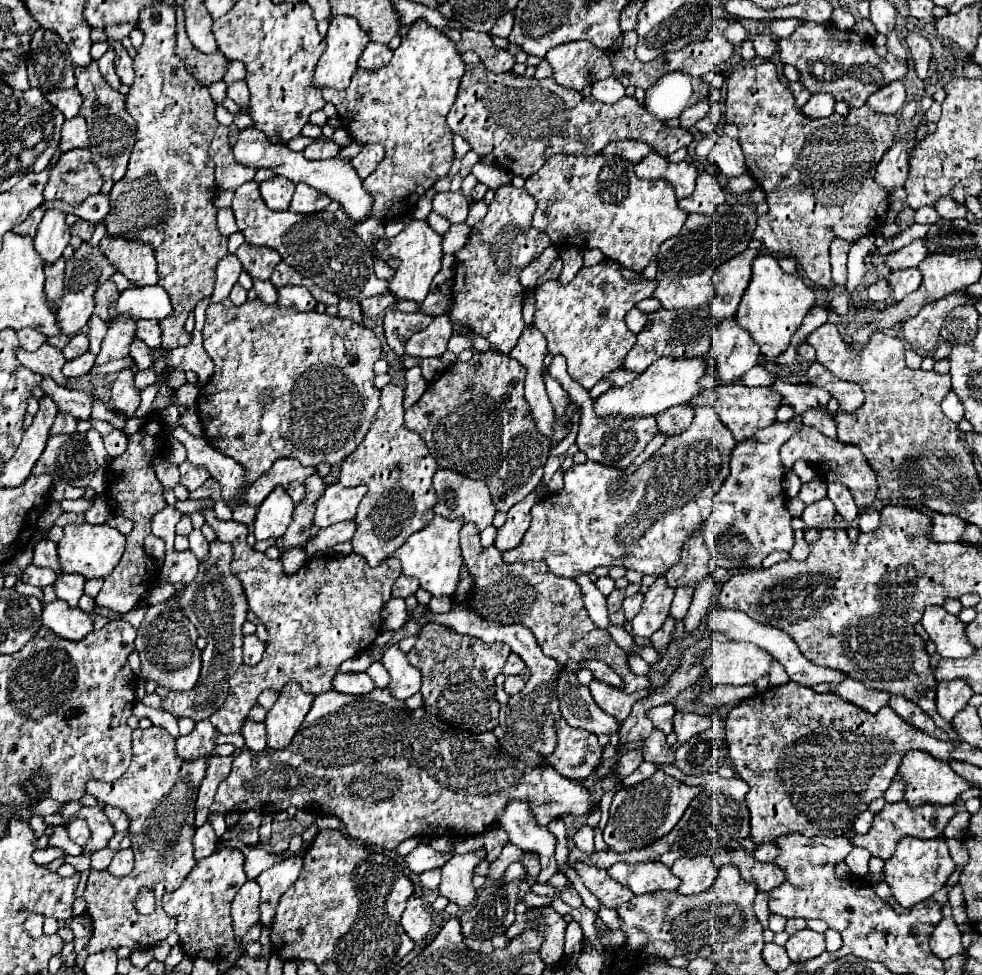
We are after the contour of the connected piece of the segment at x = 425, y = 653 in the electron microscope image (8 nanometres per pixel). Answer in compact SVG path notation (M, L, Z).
M426 623L414 647L408 651L408 661L420 669L426 713L470 733L492 731L498 725L498 703L494 697L494 679L502 673L510 647L502 643L484 643L482 639L456 635L446 625Z

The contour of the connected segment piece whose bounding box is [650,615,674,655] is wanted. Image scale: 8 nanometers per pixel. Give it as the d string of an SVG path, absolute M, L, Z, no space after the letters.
M668 615L666 621L664 621L664 625L662 625L662 627L650 637L650 641L654 643L654 647L658 649L660 655L668 649L668 643L670 643L670 635L672 635L672 631L674 631L674 619Z

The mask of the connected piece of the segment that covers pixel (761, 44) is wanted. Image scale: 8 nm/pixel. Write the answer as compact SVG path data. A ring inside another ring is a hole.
M756 35L754 49L756 49L756 55L760 55L762 59L770 59L776 51L776 41L770 35Z

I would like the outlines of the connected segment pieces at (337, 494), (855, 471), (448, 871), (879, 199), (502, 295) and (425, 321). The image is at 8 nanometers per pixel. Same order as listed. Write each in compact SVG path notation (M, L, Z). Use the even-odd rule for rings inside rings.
M330 483L326 485L324 493L314 503L314 525L326 529L334 523L348 521L356 517L358 503L362 501L366 493L366 485L358 487L344 487L342 483Z
M802 425L798 429L798 433L782 445L780 457L782 457L784 471L788 471L798 459L804 459L806 463L810 463L814 467L814 471L824 481L828 481L828 483L834 481L834 483L846 485L860 509L866 509L866 507L870 507L876 501L876 493L878 493L876 473L872 471L872 467L870 467L868 459L864 457L864 453L856 445L852 445L852 443L842 443L838 439L830 439L824 433L820 433L818 429Z
M470 851L466 855L452 855L450 861L442 867L442 881L438 885L440 895L458 903L460 907L468 907L476 895L472 887L472 871L484 859L484 851Z
M764 61L760 65L748 65L738 71L728 73L728 95L726 95L726 123L732 123L740 129L738 143L742 145L746 157L746 169L756 179L758 187L766 191L768 213L758 217L754 229L754 239L768 251L782 253L788 257L800 259L800 267L808 273L810 281L828 287L830 285L830 261L828 247L834 237L854 243L856 239L874 233L882 223L888 211L888 191L874 181L876 165L882 155L890 149L894 135L898 131L898 119L894 115L882 115L870 111L866 105L860 109L850 109L846 117L834 113L822 119L810 119L800 115L796 109L794 93L786 83L780 81L776 65Z
M502 185L494 201L488 205L486 217L476 223L470 231L468 243L456 257L454 275L454 307L450 321L468 325L474 333L498 347L498 351L508 353L514 343L518 343L522 329L522 285L518 281L522 267L532 263L548 245L550 239L532 227L532 213L536 209L536 199L526 189L516 189L514 185Z
M388 309L384 315L384 331L386 331L386 341L392 347L392 351L396 355L404 357L404 367L410 369L414 365L418 365L416 357L408 357L404 353L404 343L406 339L410 339L410 335L414 335L416 331L420 331L422 327L430 325L434 321L432 315L426 313L402 313L396 309Z

